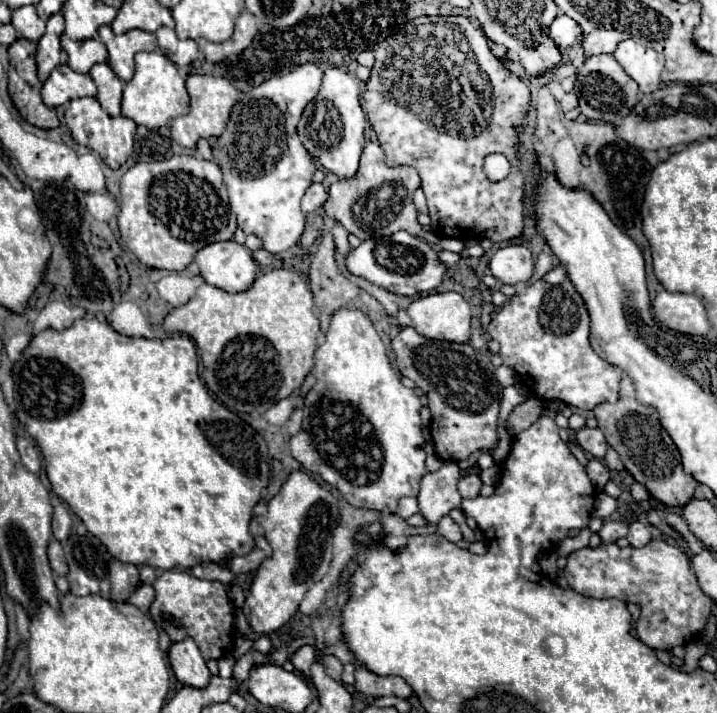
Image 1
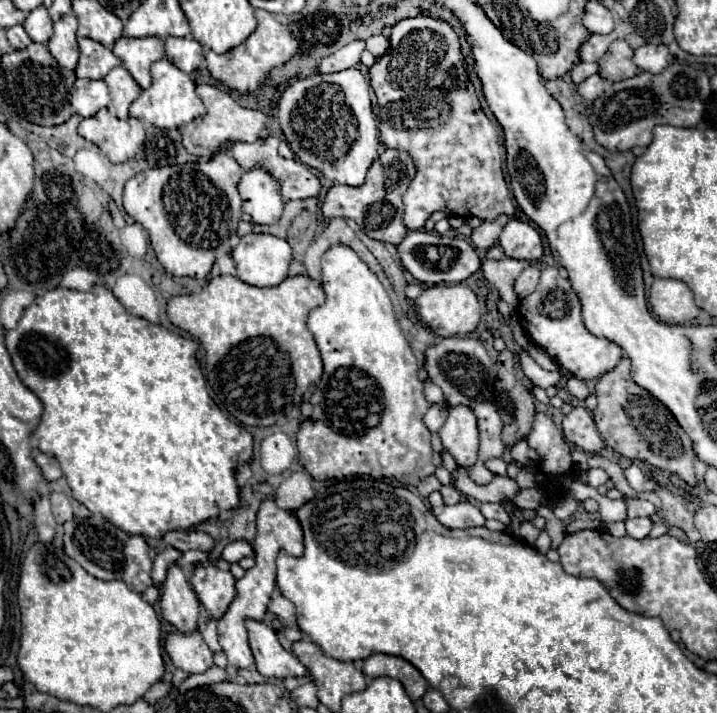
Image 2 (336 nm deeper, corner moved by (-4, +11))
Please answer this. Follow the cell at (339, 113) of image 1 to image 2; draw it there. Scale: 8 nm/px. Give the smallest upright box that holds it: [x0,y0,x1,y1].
[279,68,379,186]

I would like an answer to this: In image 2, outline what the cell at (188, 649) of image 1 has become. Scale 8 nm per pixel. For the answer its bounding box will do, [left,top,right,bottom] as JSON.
[161,564,199,632]

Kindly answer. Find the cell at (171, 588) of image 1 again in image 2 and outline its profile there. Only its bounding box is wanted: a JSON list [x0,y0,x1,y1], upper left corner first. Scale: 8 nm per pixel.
[191,566,237,620]

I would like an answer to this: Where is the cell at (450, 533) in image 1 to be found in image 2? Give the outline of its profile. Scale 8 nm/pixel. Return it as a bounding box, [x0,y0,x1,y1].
[437,502,485,528]

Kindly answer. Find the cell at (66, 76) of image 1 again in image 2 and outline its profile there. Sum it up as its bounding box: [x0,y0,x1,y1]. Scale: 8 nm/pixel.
[71,80,109,118]

